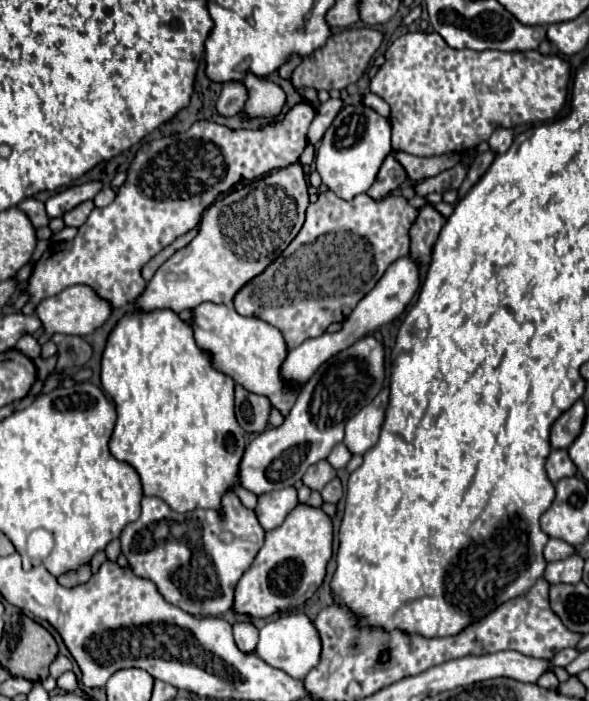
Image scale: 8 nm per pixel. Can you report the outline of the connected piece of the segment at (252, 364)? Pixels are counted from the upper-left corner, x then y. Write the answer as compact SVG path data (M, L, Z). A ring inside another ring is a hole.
M204 302L198 308L194 308L192 326L194 326L196 344L202 350L212 352L214 368L228 374L234 382L244 386L248 392L266 396L282 416L288 416L292 404L296 402L300 386L288 384L282 378L282 362L288 356L288 346L284 344L284 336L276 326L264 320L240 316L236 310L212 302Z

